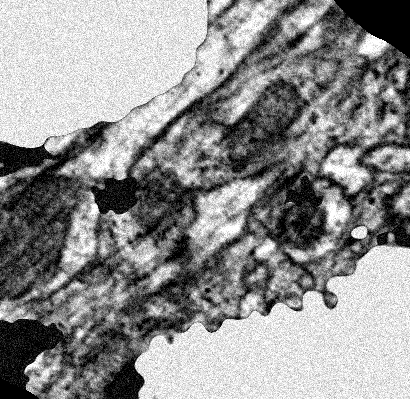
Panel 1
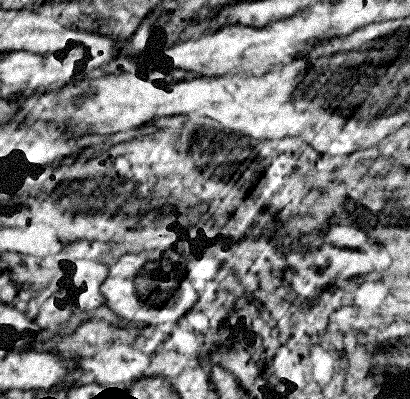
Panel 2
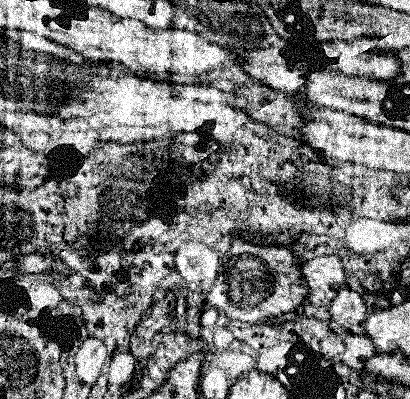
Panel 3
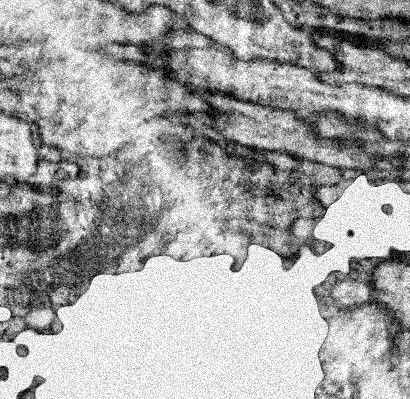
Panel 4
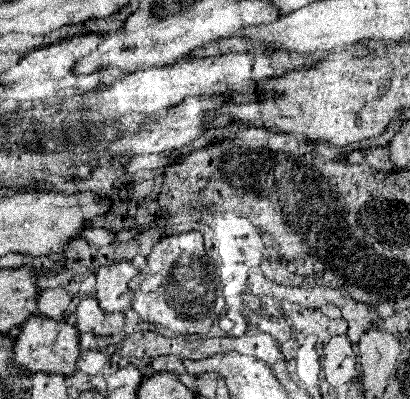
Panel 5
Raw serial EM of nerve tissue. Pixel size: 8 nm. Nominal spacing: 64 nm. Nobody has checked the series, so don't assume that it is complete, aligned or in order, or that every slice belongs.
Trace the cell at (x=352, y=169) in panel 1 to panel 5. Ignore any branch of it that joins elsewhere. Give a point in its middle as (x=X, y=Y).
(x=112, y=293)

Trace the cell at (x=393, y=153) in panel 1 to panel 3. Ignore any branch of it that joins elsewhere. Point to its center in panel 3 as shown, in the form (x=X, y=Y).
(x=348, y=310)

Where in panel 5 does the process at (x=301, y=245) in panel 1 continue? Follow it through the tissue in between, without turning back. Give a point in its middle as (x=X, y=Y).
(x=180, y=288)

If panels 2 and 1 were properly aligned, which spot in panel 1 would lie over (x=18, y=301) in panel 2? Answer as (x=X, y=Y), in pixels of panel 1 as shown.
(x=395, y=126)

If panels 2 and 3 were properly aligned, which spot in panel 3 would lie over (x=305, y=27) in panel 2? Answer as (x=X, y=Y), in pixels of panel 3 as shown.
(x=102, y=29)

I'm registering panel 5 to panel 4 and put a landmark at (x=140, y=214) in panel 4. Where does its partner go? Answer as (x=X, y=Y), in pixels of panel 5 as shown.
(x=280, y=205)

